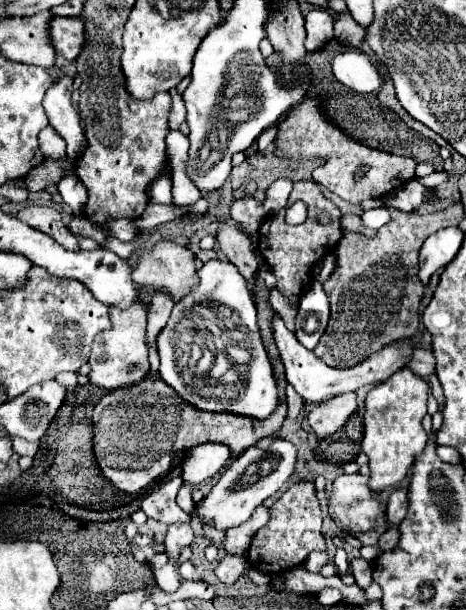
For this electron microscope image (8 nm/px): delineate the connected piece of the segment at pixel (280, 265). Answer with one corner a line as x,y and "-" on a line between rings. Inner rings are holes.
312,180
294,182
294,188
292,188
288,204
292,204
296,200
302,200
308,206
308,218
306,218
306,222
300,224
300,226
288,226
286,220
284,220
286,210
280,210
280,212
274,212
274,214
266,216
264,224
260,226
260,248
258,248
258,252
266,258
268,266
272,268
272,274
278,280
278,290
282,292
282,296
292,306
298,306
300,294
304,292
304,288
308,284
314,282
314,276
312,276
314,266
326,254
330,254
336,248
336,242
342,238
342,228
340,228
340,216
342,216
342,212
326,196
322,196
320,188
-
320,212
328,212
332,216
332,220
328,224
318,222
318,214

